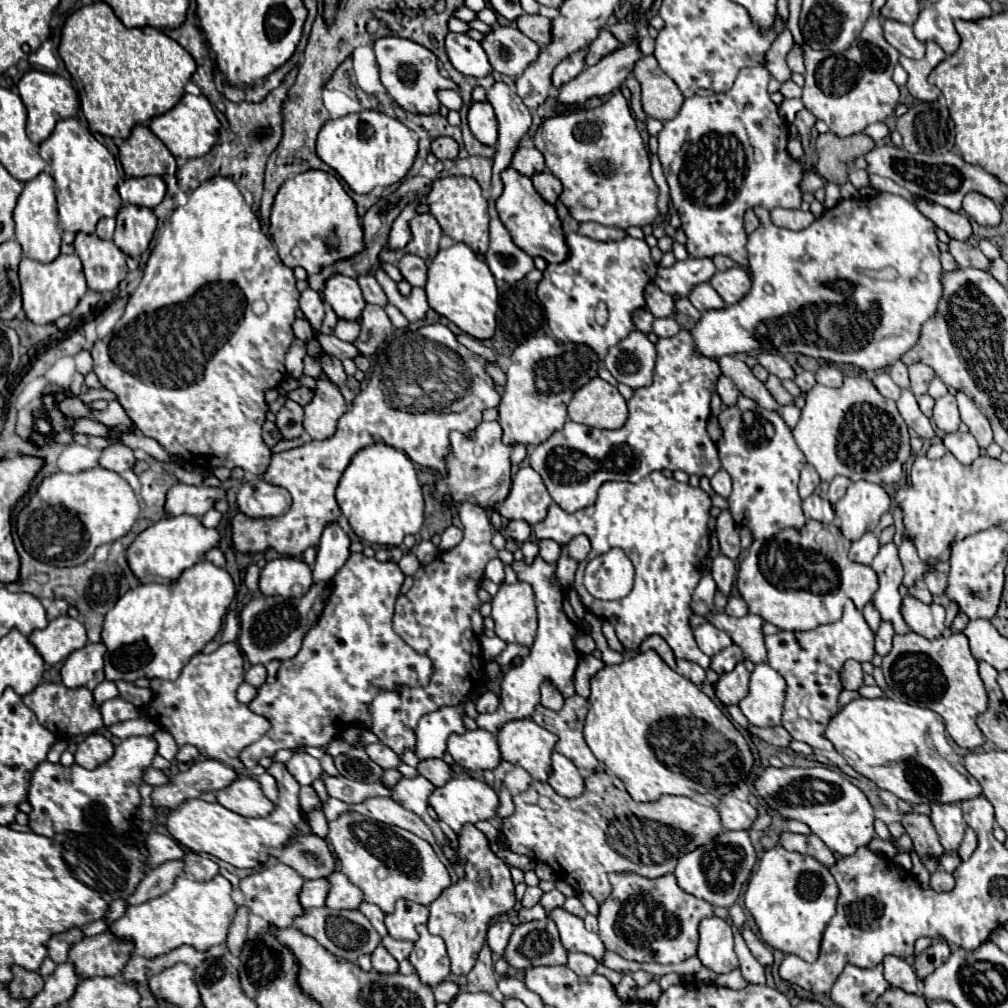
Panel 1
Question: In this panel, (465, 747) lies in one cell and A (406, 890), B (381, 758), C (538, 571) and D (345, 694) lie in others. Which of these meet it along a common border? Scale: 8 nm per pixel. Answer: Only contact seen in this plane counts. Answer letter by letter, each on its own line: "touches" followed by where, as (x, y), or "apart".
A: apart
B: apart
C: touches (486, 730)
D: apart

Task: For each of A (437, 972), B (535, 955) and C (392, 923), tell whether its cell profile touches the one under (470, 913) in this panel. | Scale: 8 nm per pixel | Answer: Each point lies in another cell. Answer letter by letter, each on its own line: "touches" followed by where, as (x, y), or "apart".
A: touches (444, 943)
B: apart
C: touches (429, 914)

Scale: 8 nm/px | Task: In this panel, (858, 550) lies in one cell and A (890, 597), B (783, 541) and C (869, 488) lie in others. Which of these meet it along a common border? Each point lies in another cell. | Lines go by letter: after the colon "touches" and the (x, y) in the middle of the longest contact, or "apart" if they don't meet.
A: touches (875, 555)
B: touches (852, 560)
C: touches (862, 535)

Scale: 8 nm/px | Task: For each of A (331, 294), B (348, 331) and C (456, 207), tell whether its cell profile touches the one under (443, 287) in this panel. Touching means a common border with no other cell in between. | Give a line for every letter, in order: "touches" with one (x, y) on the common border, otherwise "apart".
A: apart
B: apart
C: touches (466, 245)

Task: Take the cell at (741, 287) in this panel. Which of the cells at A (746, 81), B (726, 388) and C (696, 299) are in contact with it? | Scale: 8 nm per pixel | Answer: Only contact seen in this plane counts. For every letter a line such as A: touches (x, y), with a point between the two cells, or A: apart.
A: touches (741, 267)
B: apart
C: touches (717, 293)

